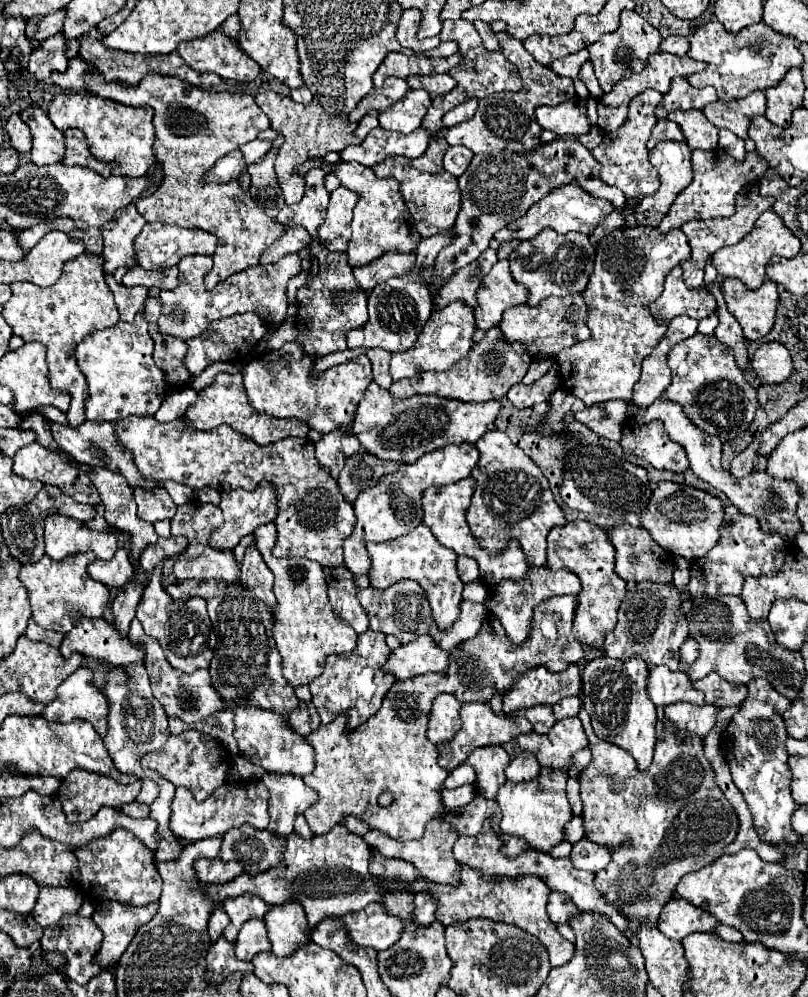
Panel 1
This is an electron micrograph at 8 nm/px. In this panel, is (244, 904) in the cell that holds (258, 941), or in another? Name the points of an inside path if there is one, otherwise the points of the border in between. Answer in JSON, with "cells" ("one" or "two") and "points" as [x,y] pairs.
{"cells":"two","points":[[234,943],[236,941],[238,932],[242,929],[242,926],[248,920],[263,919]]}

